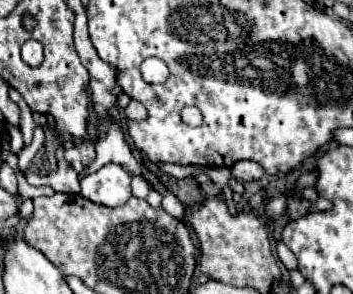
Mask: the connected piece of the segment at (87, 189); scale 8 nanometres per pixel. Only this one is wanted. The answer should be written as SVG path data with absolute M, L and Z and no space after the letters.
M105 164L80 181L80 195L95 204L123 206L131 198L131 174L119 164Z

